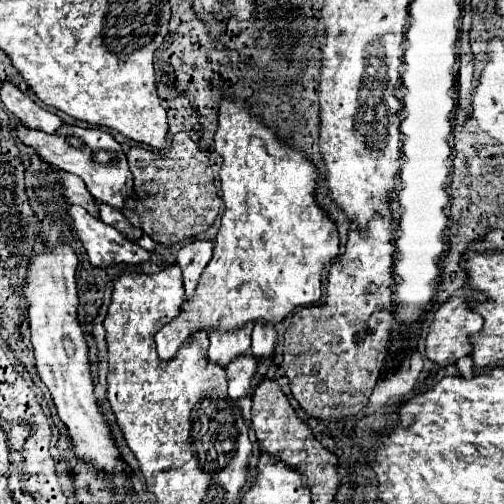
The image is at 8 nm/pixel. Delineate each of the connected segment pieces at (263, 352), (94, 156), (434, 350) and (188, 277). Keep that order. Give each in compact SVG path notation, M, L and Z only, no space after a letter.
M256 321L254 323L254 331L252 331L252 355L254 357L268 357L268 355L272 355L274 343L276 343L276 329L274 329L274 325Z
M16 123L16 135L24 145L30 145L46 163L54 165L60 171L78 175L96 201L112 205L116 209L124 207L124 197L132 193L132 173L128 169L122 145L108 131L84 129L64 123L58 133L48 135L42 131L34 131L22 123Z
M464 291L460 297L452 297L446 303L440 305L440 309L434 313L434 321L430 325L428 337L426 337L426 357L434 363L438 363L440 367L452 365L456 363L460 357L466 357L472 353L472 345L470 345L470 335L474 335L476 331L482 329L484 319L480 315L476 315L474 309L468 307L468 293Z
M196 239L192 243L186 243L176 253L176 263L182 267L182 273L184 273L186 297L194 295L200 273L204 271L210 259L212 259L212 241L206 241L206 239Z

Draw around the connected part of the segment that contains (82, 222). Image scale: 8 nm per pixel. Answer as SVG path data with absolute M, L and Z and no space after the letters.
M70 205L66 213L72 217L74 229L94 267L108 267L114 263L142 263L150 253L136 243L122 237L114 227L92 217L86 209Z

